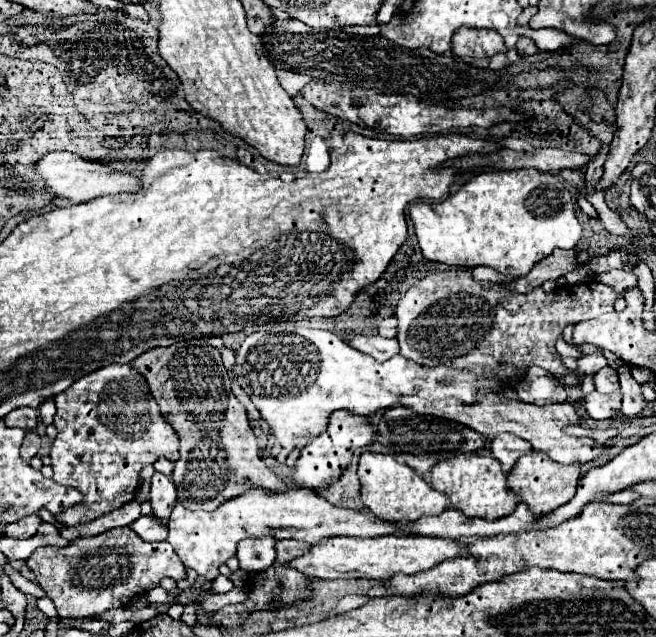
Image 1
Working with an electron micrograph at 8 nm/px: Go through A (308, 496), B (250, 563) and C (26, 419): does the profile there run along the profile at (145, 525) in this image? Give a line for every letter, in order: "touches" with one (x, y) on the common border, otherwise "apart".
A: touches (167, 532)
B: apart
C: apart

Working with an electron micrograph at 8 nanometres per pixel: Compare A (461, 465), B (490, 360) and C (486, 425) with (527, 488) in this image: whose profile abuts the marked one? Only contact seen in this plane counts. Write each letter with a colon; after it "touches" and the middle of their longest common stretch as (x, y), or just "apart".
A: touches (511, 489)
B: apart
C: touches (553, 459)

